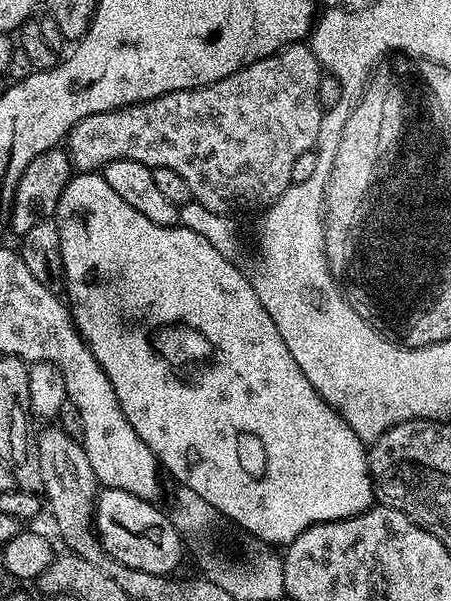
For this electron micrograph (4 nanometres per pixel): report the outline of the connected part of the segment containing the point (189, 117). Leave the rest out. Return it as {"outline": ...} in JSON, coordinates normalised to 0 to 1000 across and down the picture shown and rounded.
{"outline":[[[678,70],[643,72],[641,77],[623,80],[614,88],[605,88],[585,98],[561,101],[552,108],[543,108],[534,116],[517,120],[508,128],[499,128],[479,138],[468,138],[459,145],[430,145],[417,151],[386,151],[373,158],[333,165],[328,171],[299,171],[290,178],[271,178],[257,185],[206,188],[197,195],[171,201],[171,208],[162,208],[162,215],[144,233],[144,250],[149,260],[157,263],[160,280],[175,288],[226,286],[228,278],[242,275],[255,265],[304,268],[313,275],[337,281],[346,278],[384,281],[384,288],[401,288],[404,298],[410,300],[410,308],[419,308],[426,333],[455,341],[455,348],[470,349],[472,354],[486,358],[512,361],[519,359],[519,351],[565,351],[572,344],[590,348],[603,338],[612,338],[634,321],[639,311],[645,309],[650,273],[659,268],[659,261],[667,261],[667,255],[692,250],[698,243],[703,221],[712,215],[712,195],[721,183],[707,166],[707,143],[718,123],[721,120],[710,111],[703,95],[690,87],[687,77]]]}

